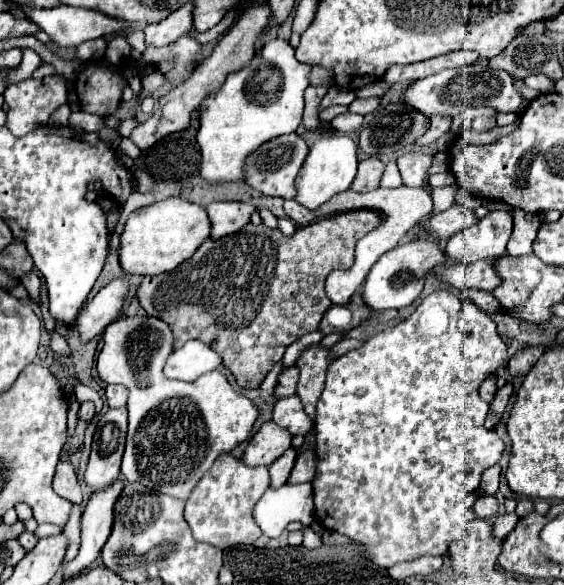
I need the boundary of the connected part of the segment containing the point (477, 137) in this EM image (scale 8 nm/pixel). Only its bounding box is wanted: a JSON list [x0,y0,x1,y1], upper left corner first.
[465,118,519,144]

